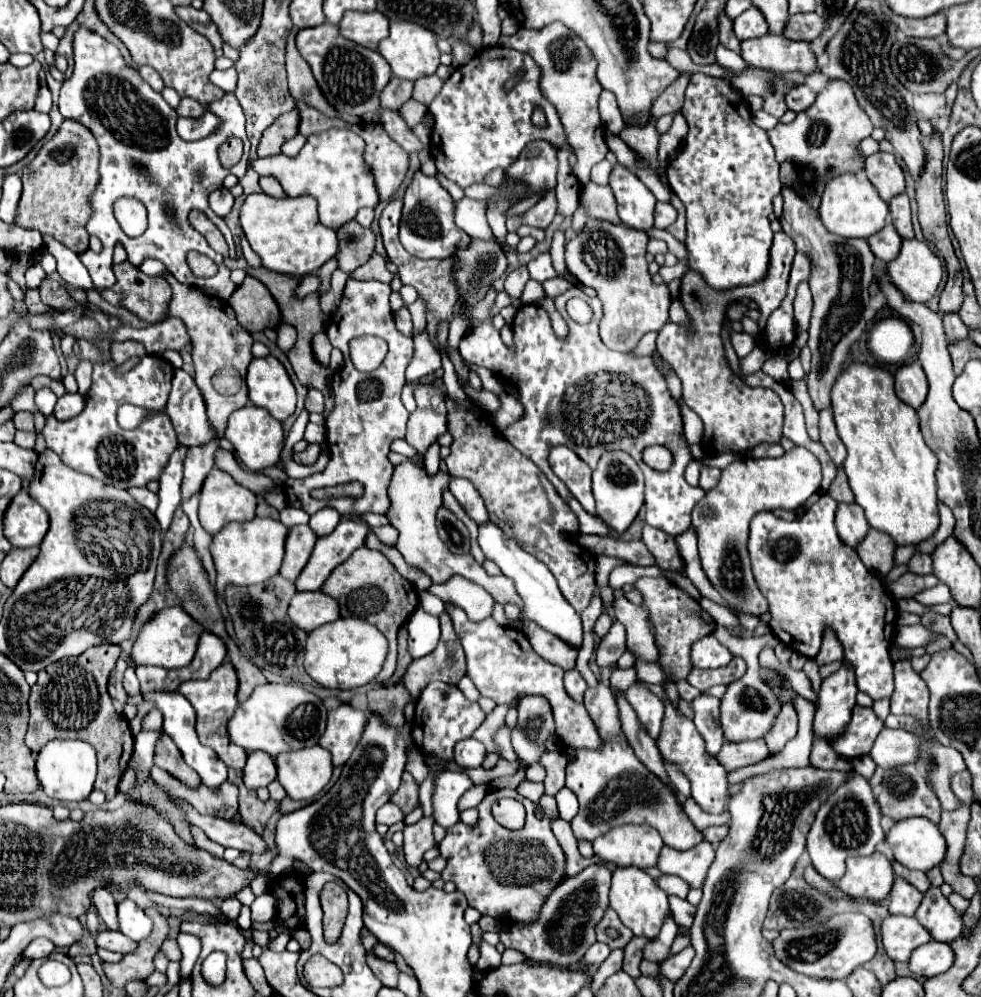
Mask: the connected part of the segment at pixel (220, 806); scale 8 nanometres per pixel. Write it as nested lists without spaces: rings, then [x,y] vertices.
[[[153,766],[151,777],[157,783],[161,783],[165,789],[169,789],[173,795],[183,797],[193,807],[197,807],[201,815],[235,819],[239,813],[239,789],[231,781],[225,781],[215,789],[201,785],[197,791],[191,791],[187,785],[183,785],[181,781],[177,781],[173,775],[169,775],[159,767]]]

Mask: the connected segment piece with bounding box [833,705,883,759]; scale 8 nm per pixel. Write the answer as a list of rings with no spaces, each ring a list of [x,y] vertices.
[[[855,707],[853,709],[853,717],[845,729],[845,733],[839,741],[833,743],[833,749],[847,757],[859,757],[859,755],[869,755],[875,737],[879,735],[879,731],[883,729],[883,721],[879,721],[873,713],[873,709],[867,707]]]

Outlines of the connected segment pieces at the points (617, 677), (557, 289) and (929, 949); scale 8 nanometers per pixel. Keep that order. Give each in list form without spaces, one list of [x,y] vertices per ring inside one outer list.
[[[615,669],[611,675],[611,689],[613,691],[627,691],[627,687],[631,687],[631,683],[635,683],[635,671],[631,669]]]
[[[555,277],[555,279],[551,279],[551,281],[545,281],[545,283],[543,283],[543,289],[545,289],[547,297],[555,299],[557,295],[565,293],[565,291],[567,291],[571,285],[573,285],[573,283],[569,283],[569,281],[561,279],[561,277]]]
[[[931,941],[923,947],[917,947],[911,955],[909,967],[915,975],[921,977],[935,977],[939,973],[945,973],[955,957],[953,957],[953,949],[949,943],[939,943],[939,941]]]

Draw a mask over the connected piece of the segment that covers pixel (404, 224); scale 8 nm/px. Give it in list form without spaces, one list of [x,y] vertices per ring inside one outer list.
[[[421,171],[415,173],[413,181],[409,183],[405,191],[405,207],[403,207],[403,217],[401,217],[401,243],[403,247],[419,257],[419,259],[447,259],[451,253],[463,243],[469,243],[469,235],[461,231],[453,223],[453,213],[455,213],[455,203],[451,195],[439,185],[435,177],[425,177]]]

